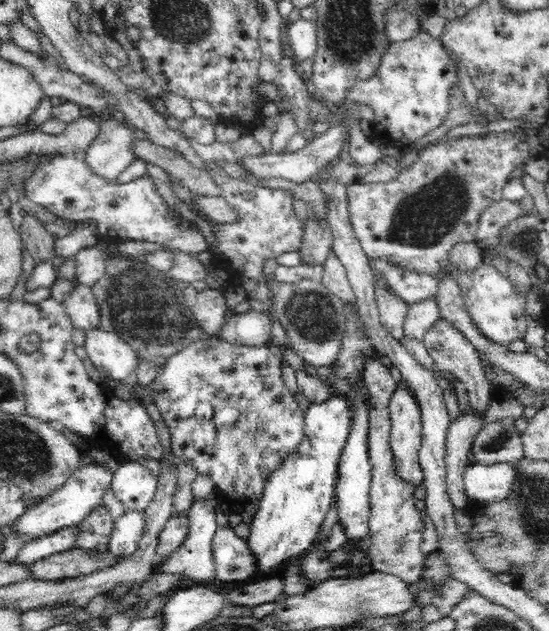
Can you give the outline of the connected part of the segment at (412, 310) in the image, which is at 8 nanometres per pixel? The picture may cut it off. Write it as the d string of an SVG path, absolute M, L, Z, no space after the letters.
M434 297L409 305L403 323L403 341L417 339L423 341L426 332L441 318L439 305Z

